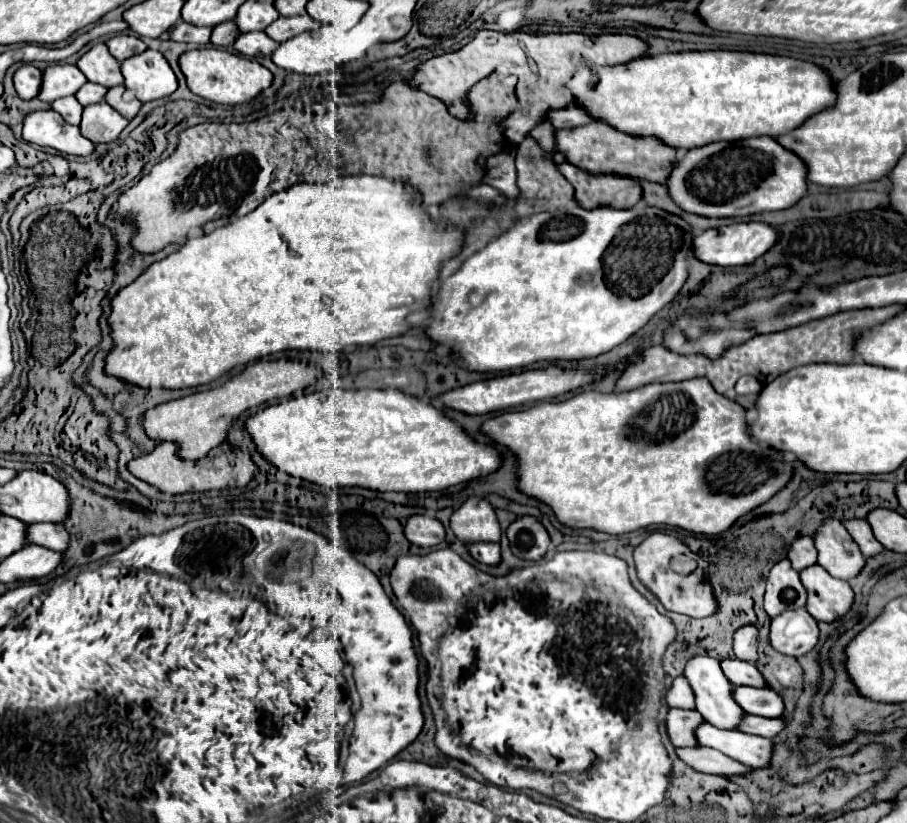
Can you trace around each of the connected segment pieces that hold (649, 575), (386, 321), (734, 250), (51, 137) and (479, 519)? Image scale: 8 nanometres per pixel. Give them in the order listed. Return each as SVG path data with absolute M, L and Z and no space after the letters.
M651 533L635 549L633 559L635 559L635 571L637 571L639 581L661 601L661 605L667 611L683 613L683 615L689 615L689 617L713 615L717 611L717 605L715 605L715 599L713 599L713 593L711 593L711 585L707 585L705 579L703 579L705 563L701 567L697 567L695 573L691 573L691 575L675 575L675 571L669 565L671 555L673 555L673 543L681 543L681 541L671 537L671 535L665 535L665 533Z
M371 175L337 177L337 179L333 179L333 181L325 183L325 185L299 183L299 185L289 187L287 191L273 193L269 199L265 199L265 201L261 203L261 207L257 207L257 209L251 211L249 215L245 215L245 217L241 217L241 219L233 219L231 223L227 223L227 225L221 227L221 229L215 229L215 231L209 233L209 235L201 235L201 237L197 237L197 239L189 239L189 241L187 241L181 249L177 249L175 253L171 253L171 255L167 255L165 259L161 259L161 261L149 265L131 285L119 289L119 293L111 299L111 315L107 317L107 325L109 325L109 329L111 329L109 335L111 335L111 339L113 339L113 349L111 349L111 351L107 353L107 357L105 357L105 369L103 369L103 371L105 371L107 375L119 379L119 381L125 381L125 383L129 383L129 385L143 387L143 389L183 389L183 387L197 387L197 385L203 385L203 383L211 383L211 381L215 381L219 375L231 371L231 369L235 369L235 367L243 367L243 365L247 365L247 363L251 363L251 361L257 361L257 359L263 359L263 357L267 357L267 355L281 353L281 351L321 351L321 353L329 353L329 351L343 351L343 349L349 347L349 345L375 345L375 343L379 343L379 341L383 341L383 339L389 339L389 337L395 337L395 335L403 335L403 333L409 329L409 327L407 327L407 321L405 321L405 315L409 315L409 313L415 311L415 309L427 309L427 307L431 305L431 303L429 303L429 287L427 287L427 283L433 281L433 279L437 277L437 273L439 273L443 261L447 261L447 259L451 259L453 255L459 253L461 243L463 243L463 233L461 233L457 227L447 227L447 229L441 233L441 231L437 229L435 221L429 217L427 209L425 209L421 203L413 205L413 203L415 203L415 197L417 197L417 191L415 191L411 185L407 185L407 183L403 183L403 181L391 181L391 179L383 179L383 177L371 177Z
M733 223L721 229L709 229L703 235L693 239L693 253L701 263L707 265L721 265L721 267L735 267L735 265L749 265L765 251L771 249L779 239L775 227L767 223Z
M53 109L33 111L25 115L23 139L41 147L53 147L61 153L65 151L93 151L93 143L79 133L79 127L73 127L61 119Z
M469 497L453 515L451 529L455 537L463 545L471 545L473 541L493 541L497 543L501 537L499 521L493 507L481 497Z

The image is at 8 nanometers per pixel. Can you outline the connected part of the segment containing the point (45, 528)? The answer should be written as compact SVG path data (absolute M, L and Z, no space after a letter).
M33 523L27 525L25 541L61 553L67 547L67 531L59 523Z

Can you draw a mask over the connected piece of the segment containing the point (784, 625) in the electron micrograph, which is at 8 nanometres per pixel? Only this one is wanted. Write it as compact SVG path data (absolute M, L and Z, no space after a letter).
M785 611L771 619L771 645L775 651L791 657L801 657L817 645L817 621L805 611Z

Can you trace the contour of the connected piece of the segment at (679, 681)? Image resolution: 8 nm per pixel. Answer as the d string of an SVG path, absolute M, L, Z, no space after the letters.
M675 677L673 685L669 687L669 691L665 693L665 701L669 707L683 707L683 709L695 709L695 695L693 689L689 687L687 679Z

